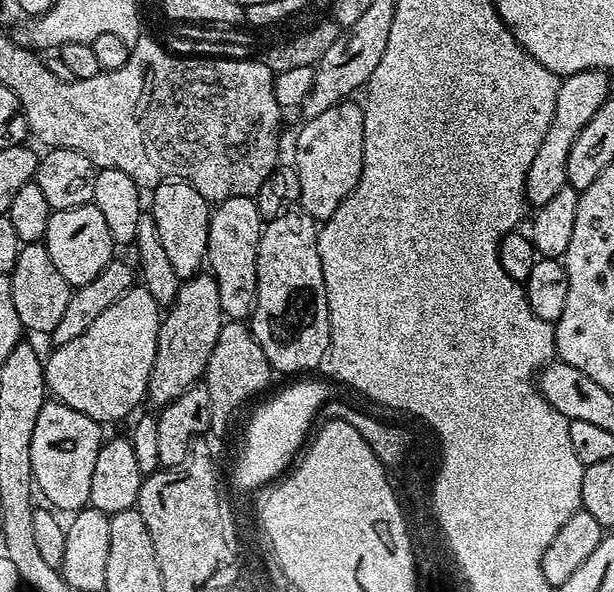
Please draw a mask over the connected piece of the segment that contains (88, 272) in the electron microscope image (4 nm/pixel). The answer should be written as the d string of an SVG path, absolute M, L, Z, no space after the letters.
M95 205L52 212L47 221L47 233L43 242L47 253L51 253L51 261L55 261L59 273L63 273L63 281L67 281L73 289L87 285L89 281L95 281L95 277L99 277L106 265L115 259L115 244L111 233L107 233L107 221L103 221L103 213L99 213Z

